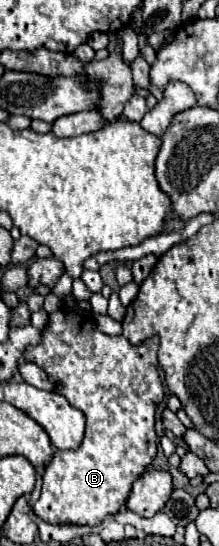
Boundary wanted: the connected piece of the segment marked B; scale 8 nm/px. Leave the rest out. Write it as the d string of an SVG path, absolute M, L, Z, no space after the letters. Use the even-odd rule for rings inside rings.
M60 309L60 311L56 311L56 313L50 313L50 323L48 323L48 327L42 331L42 343L36 345L36 347L28 347L24 355L26 355L26 361L36 363L38 367L42 367L42 369L50 375L52 381L58 381L58 383L60 383L58 393L64 395L72 407L84 411L84 415L86 415L86 435L84 435L84 441L82 441L80 449L76 449L76 451L54 451L54 457L52 457L52 461L48 463L46 473L44 473L44 477L42 477L42 495L40 495L38 503L34 505L34 513L36 513L40 519L44 519L44 521L48 521L48 523L52 523L52 525L70 523L70 525L90 525L90 527L94 527L94 525L100 525L106 515L114 515L114 513L118 513L118 511L126 505L126 499L128 499L128 495L130 495L132 483L134 483L134 481L146 471L146 467L152 463L152 459L154 459L154 455L156 455L156 447L158 447L158 435L156 435L156 431L154 431L154 415L156 415L156 405L164 399L162 381L160 381L160 377L158 377L158 359L156 359L158 345L160 345L160 341L158 341L156 335L150 337L148 343L138 345L138 347L130 345L122 335L110 337L110 335L102 333L102 331L98 329L96 321L94 321L92 317L86 317L84 311L80 311L80 309Z

